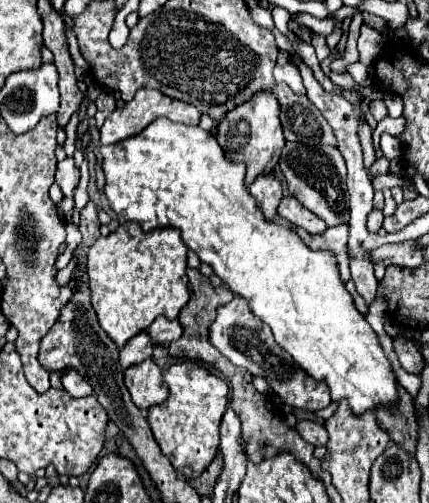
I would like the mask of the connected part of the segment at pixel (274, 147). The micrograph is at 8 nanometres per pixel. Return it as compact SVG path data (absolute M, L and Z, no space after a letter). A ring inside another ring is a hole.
M259 91L257 95L253 95L253 99L249 99L249 103L241 103L241 107L229 111L229 115L225 115L225 119L219 123L215 137L227 157L231 157L233 161L243 161L247 165L247 185L253 183L257 175L271 173L285 145L285 137L279 123L279 103L273 93Z

